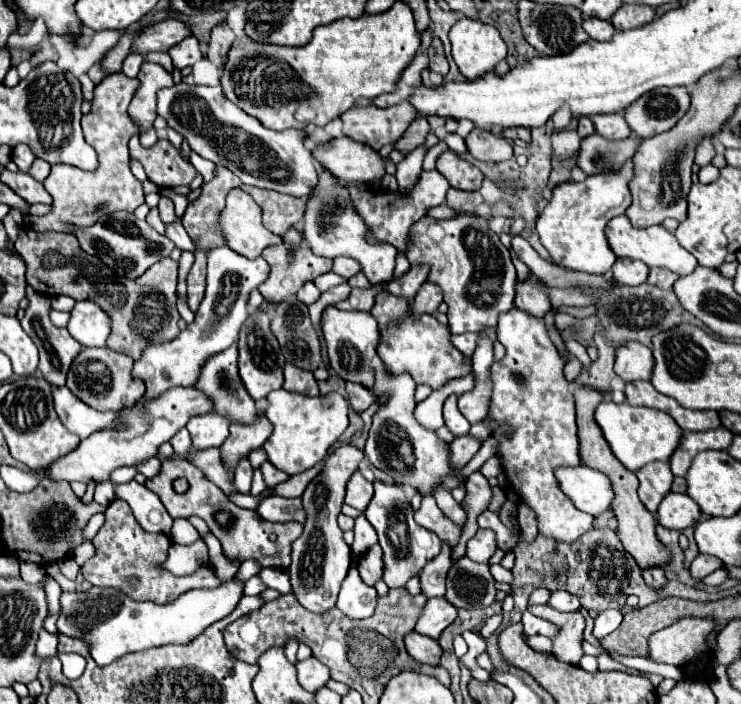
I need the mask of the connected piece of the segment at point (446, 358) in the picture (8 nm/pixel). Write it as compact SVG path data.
M381 291L375 295L375 303L369 311L379 323L377 355L389 367L393 375L409 373L417 385L429 385L431 389L443 387L449 379L465 377L471 373L471 359L459 353L449 341L449 327L441 325L433 315L413 317L407 299Z

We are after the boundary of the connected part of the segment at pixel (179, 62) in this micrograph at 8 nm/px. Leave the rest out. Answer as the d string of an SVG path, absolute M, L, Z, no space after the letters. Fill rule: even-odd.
M187 37L187 41L181 41L179 45L175 45L169 51L175 69L183 69L183 67L193 67L199 59L201 59L201 51L199 51L199 41L195 37Z

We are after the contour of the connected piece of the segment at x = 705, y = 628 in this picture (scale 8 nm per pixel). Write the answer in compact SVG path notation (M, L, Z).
M683 617L650 636L649 657L667 665L689 665L709 651L707 635L713 627L713 617Z

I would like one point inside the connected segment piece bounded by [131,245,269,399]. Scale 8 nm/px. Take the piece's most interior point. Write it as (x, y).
(230, 278)

